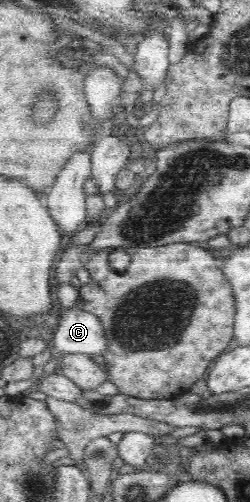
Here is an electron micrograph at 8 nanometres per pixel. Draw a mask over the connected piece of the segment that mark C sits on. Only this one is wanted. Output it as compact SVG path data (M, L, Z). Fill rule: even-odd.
M77 303L76 306L72 306L72 308L68 311L64 309L63 312L65 313L61 314L60 309L60 314L58 314L58 316L61 316L61 318L58 320L58 328L56 328L53 342L51 344L51 346L54 348L55 353L58 353L60 355L66 353L82 353L88 356L102 356L102 354L106 354L106 350L108 350L108 339L104 337L104 327L102 327L102 323L97 316L94 316L89 312L84 312L79 307L79 303Z

